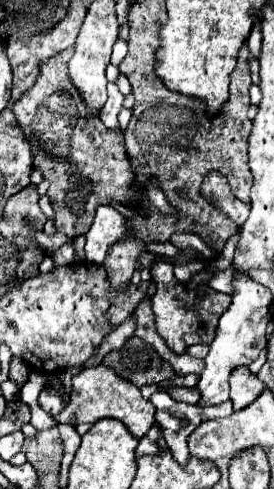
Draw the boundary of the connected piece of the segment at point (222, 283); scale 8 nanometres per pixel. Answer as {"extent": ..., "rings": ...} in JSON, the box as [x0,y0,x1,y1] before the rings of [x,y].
{"extent":[214,267,234,293],"rings":[[[228,267],[226,271],[218,271],[214,275],[214,289],[222,291],[222,293],[232,293],[232,287],[230,287],[232,273],[234,273],[234,267]]]}

